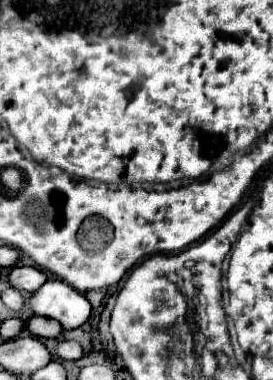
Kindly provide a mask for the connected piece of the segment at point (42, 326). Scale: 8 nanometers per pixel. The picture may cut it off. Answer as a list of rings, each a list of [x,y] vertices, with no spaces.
[[[33,316],[25,326],[31,330],[31,334],[39,338],[59,338],[63,332],[59,322],[55,322],[53,318],[43,318],[43,316]]]

